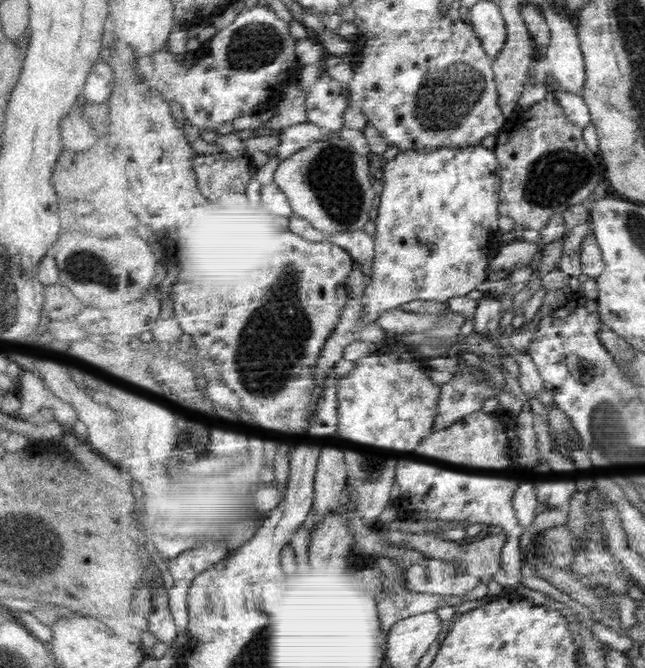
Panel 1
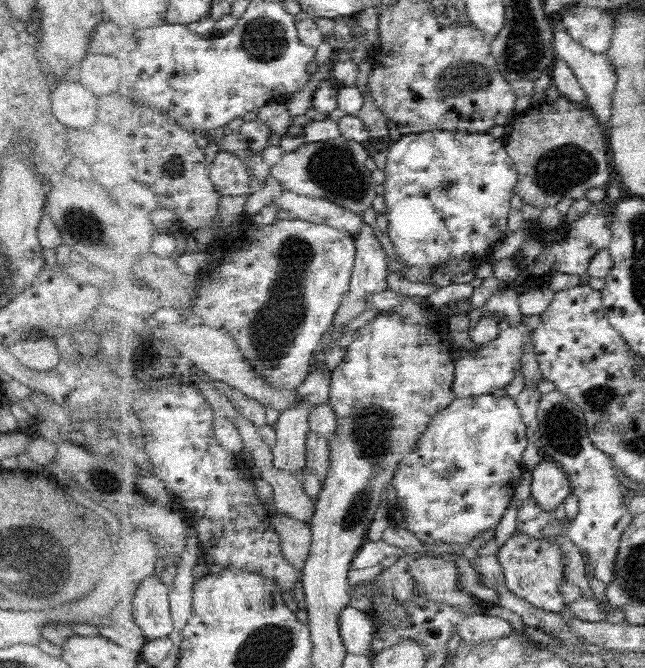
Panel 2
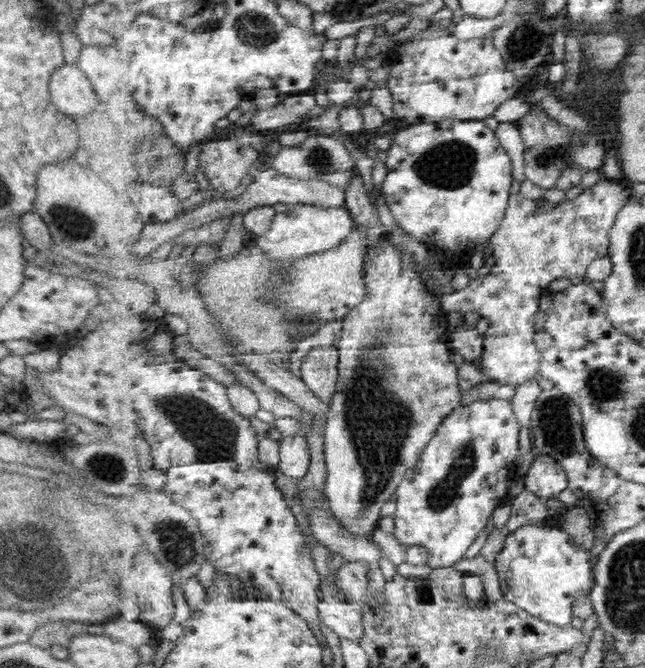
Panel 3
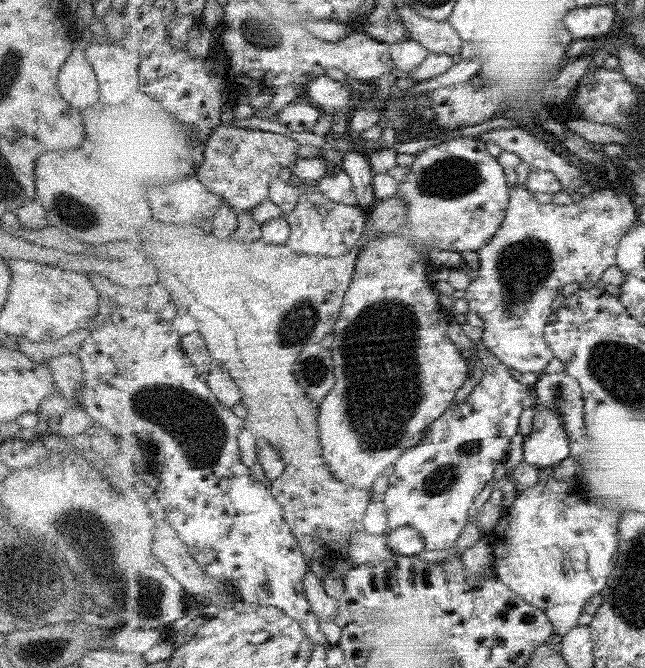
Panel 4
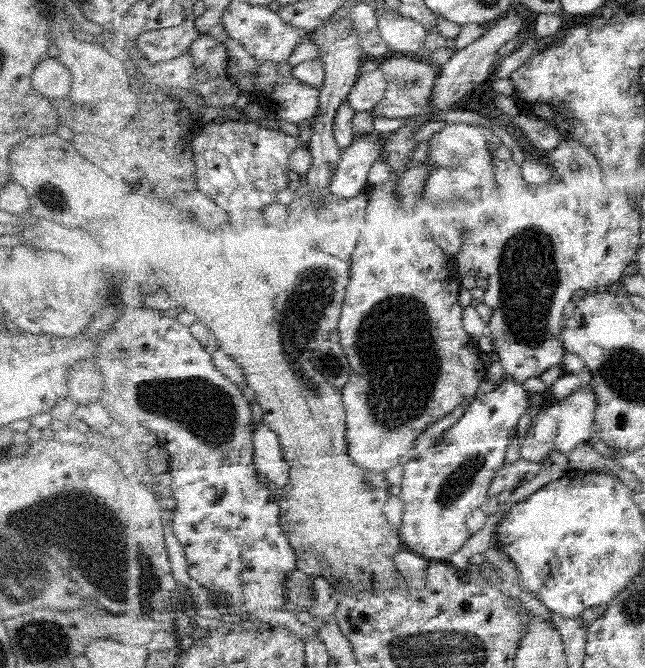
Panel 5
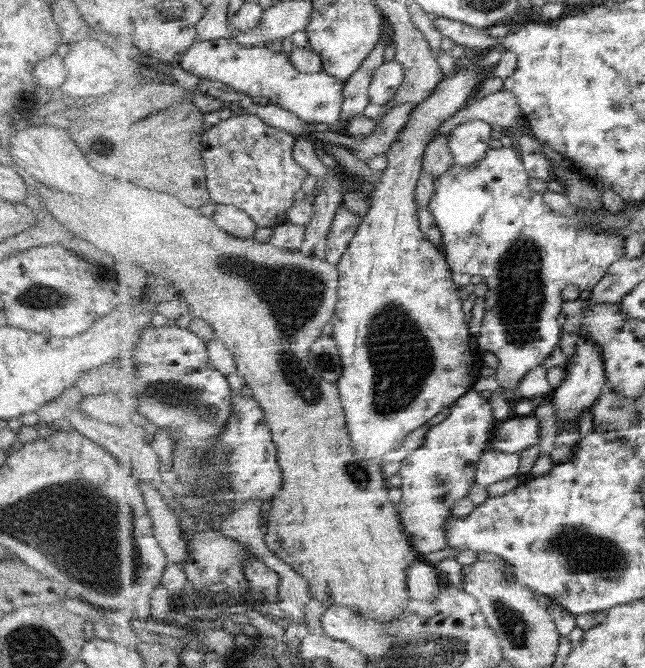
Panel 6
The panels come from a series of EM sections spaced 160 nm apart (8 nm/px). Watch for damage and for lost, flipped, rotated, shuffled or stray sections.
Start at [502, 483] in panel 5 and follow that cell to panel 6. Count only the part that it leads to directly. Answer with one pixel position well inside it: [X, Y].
[495, 467]

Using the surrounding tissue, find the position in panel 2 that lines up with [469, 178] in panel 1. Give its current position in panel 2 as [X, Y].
[477, 170]

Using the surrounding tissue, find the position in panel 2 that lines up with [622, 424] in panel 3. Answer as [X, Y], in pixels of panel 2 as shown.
[627, 420]

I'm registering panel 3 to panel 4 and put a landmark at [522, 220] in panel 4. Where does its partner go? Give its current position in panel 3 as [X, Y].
[521, 208]

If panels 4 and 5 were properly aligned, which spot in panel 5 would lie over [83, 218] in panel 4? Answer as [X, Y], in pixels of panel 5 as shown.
[72, 212]

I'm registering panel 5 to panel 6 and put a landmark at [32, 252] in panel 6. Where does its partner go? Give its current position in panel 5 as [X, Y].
[26, 255]

